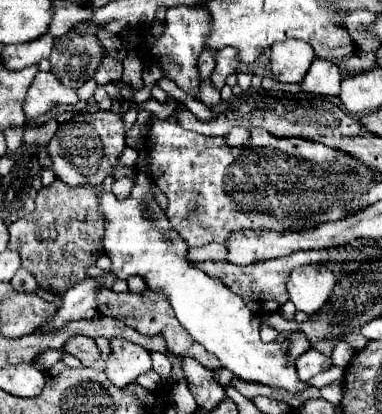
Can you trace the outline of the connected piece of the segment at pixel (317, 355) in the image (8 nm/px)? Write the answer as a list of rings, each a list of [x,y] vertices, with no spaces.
[[[308,350],[304,352],[298,360],[296,360],[296,372],[298,372],[298,378],[302,382],[308,382],[312,376],[316,376],[320,370],[326,370],[332,366],[332,360],[328,356],[324,356],[322,352],[318,350]]]

